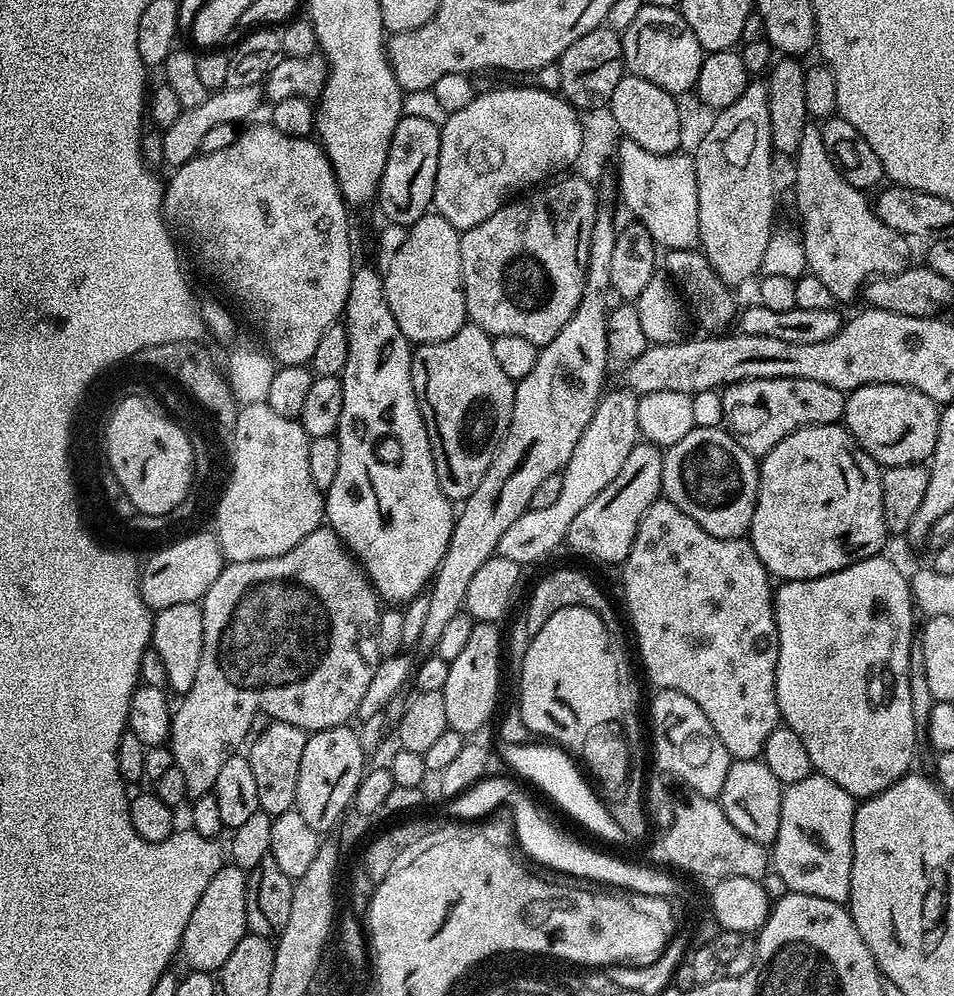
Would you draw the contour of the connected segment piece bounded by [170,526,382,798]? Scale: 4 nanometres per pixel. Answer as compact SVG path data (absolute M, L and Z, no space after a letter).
M327 526L315 528L309 536L302 538L302 542L298 542L298 546L294 546L294 550L286 550L286 554L281 556L237 564L225 563L218 578L214 578L210 590L206 590L200 609L202 610L202 658L198 658L194 684L190 686L188 692L179 697L180 705L175 705L170 737L172 763L185 775L185 794L188 798L207 796L215 789L218 770L226 766L226 758L235 756L241 751L242 745L253 731L252 719L259 712L264 716L269 716L267 718L269 721L298 726L308 734L321 732L324 728L333 728L339 724L348 724L351 716L357 715L362 694L366 694L366 686L370 686L370 678L382 659L376 641L376 623L382 611L382 601L376 595L371 582L368 581L363 567L358 566L356 557L345 548L344 542L331 528Z

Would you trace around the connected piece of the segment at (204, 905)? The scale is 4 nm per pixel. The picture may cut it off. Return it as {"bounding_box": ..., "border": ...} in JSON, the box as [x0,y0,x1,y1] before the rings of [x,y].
{"bounding_box":[179,863,248,973],"border":[[[225,863],[223,868],[210,878],[202,898],[198,898],[198,906],[194,906],[194,914],[190,914],[190,922],[186,922],[186,930],[182,934],[179,955],[184,956],[187,966],[193,972],[219,973],[220,967],[230,958],[234,946],[242,942],[248,932],[246,922],[246,890],[248,878],[243,868],[235,864]]]}

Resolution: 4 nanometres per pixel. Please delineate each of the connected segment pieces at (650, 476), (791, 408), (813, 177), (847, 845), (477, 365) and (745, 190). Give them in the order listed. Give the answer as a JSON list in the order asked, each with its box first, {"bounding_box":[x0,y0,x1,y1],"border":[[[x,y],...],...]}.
[{"bounding_box":[566,442,662,565],"border":[[[637,442],[626,454],[626,462],[622,462],[622,470],[612,482],[606,486],[582,510],[578,518],[570,522],[570,530],[566,537],[567,547],[572,547],[580,556],[588,560],[601,560],[604,564],[623,565],[630,554],[630,546],[636,537],[638,526],[646,514],[646,510],[661,495],[662,462],[661,449],[655,444]]]},{"bounding_box":[722,378,845,458],"border":[[[758,378],[757,380],[743,380],[737,384],[729,384],[722,392],[722,410],[724,411],[723,427],[738,442],[738,446],[742,446],[742,450],[746,450],[751,456],[763,458],[770,450],[774,450],[774,446],[778,446],[778,442],[782,442],[782,438],[786,438],[792,432],[797,432],[799,428],[805,428],[811,424],[835,424],[843,417],[845,393],[839,392],[834,386],[826,386],[826,382],[810,382],[810,378]]]},{"bounding_box":[794,122,909,301],"border":[[[810,122],[802,130],[802,142],[798,142],[798,150],[794,153],[796,160],[796,192],[795,211],[800,211],[800,220],[804,223],[802,241],[805,250],[807,271],[822,281],[822,286],[830,290],[833,301],[852,300],[861,295],[862,289],[869,280],[878,276],[892,276],[909,267],[909,237],[900,232],[890,230],[876,217],[873,205],[861,189],[850,186],[850,182],[830,162],[830,154],[826,154],[826,146],[822,143],[820,124]]]},{"bounding_box":[770,774,857,904],"border":[[[813,774],[784,788],[782,818],[776,843],[770,848],[770,864],[788,892],[810,894],[844,904],[850,894],[852,827],[857,801],[830,778]]]},{"bounding_box":[410,322,516,502],"border":[[[471,322],[463,324],[458,330],[458,334],[454,334],[442,342],[415,345],[415,347],[412,348],[412,361],[410,362],[410,382],[414,386],[414,398],[420,407],[420,413],[424,419],[426,434],[430,442],[432,458],[436,463],[438,486],[442,486],[442,494],[446,494],[448,500],[463,502],[467,500],[470,494],[474,494],[474,490],[478,490],[478,482],[482,482],[482,478],[486,474],[486,470],[490,466],[490,462],[496,453],[496,446],[504,437],[504,431],[506,431],[508,423],[512,420],[512,407],[514,406],[514,394],[516,393],[515,383],[510,378],[506,378],[506,373],[503,372],[503,370],[498,370],[498,362],[494,359],[492,337],[489,336],[487,332],[483,332],[479,326]]]},{"bounding_box":[692,81,778,288],"border":[[[751,81],[747,90],[745,90],[730,106],[721,109],[709,123],[709,130],[704,136],[697,148],[692,152],[692,157],[695,162],[695,182],[698,186],[698,226],[699,226],[699,238],[700,248],[705,254],[707,260],[713,266],[715,272],[717,272],[719,278],[728,284],[732,288],[738,287],[738,284],[742,284],[748,281],[753,275],[753,278],[759,273],[762,258],[764,256],[764,250],[766,250],[767,244],[769,244],[770,237],[774,232],[774,210],[776,204],[778,206],[778,200],[776,192],[774,196],[774,178],[772,176],[772,156],[774,157],[774,149],[772,147],[772,131],[769,129],[769,104],[768,104],[768,87],[763,82]]]}]

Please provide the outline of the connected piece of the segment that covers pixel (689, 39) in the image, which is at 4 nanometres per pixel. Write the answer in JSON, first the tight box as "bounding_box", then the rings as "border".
{"bounding_box":[620,3,706,98],"border":[[[645,3],[638,10],[638,18],[626,26],[620,41],[624,66],[631,75],[646,78],[646,82],[662,86],[662,90],[677,98],[695,89],[706,53],[698,38],[694,38],[694,30],[690,30],[686,18],[676,8]]]}

